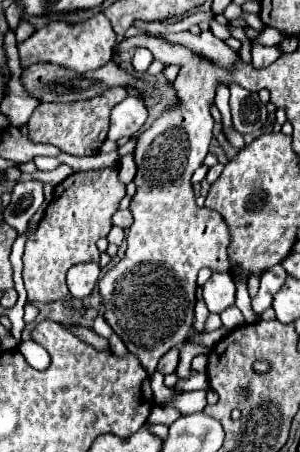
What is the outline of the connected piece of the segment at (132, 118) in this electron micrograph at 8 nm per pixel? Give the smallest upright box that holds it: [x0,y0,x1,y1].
[109,96,147,142]

